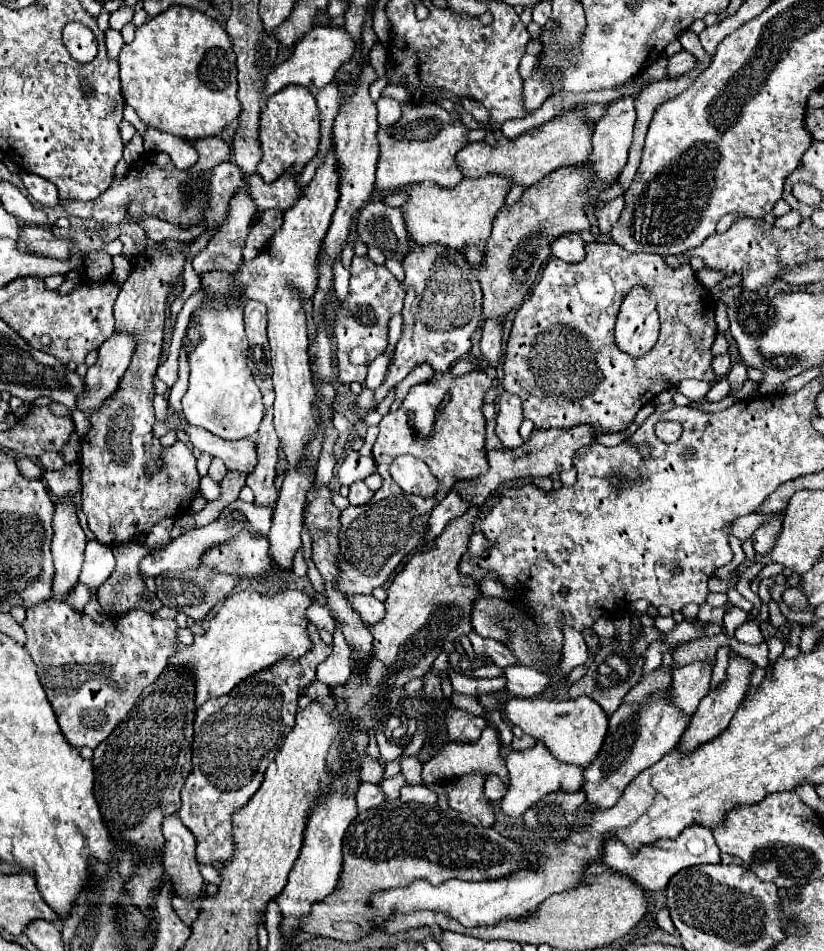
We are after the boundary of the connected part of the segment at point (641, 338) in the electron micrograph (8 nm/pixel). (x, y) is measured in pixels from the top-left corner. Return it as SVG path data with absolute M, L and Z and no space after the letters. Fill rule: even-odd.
M634 286L622 300L616 326L614 326L614 342L616 346L640 358L648 354L658 340L658 312L656 300L646 290L646 286Z

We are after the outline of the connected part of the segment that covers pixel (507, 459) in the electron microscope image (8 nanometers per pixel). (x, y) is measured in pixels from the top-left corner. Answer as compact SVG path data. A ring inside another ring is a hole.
M574 426L574 428L550 428L550 430L534 430L530 442L522 444L514 450L492 450L488 452L488 464L490 470L480 476L478 480L460 480L456 482L456 488L460 490L462 498L466 498L470 504L484 504L484 500L502 484L524 480L532 476L550 476L560 474L562 470L572 468L572 456L578 448L590 444L594 440L594 432L590 426Z

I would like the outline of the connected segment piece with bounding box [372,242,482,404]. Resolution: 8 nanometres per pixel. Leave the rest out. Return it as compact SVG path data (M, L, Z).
M414 242L412 244L412 252L404 258L404 272L406 272L406 280L404 280L404 290L406 290L406 300L404 300L404 308L402 308L402 316L404 316L404 332L402 338L396 344L396 354L394 360L390 362L386 374L384 374L384 382L374 388L374 402L380 404L386 394L406 378L406 374L418 366L428 362L434 370L442 370L446 372L452 362L460 360L466 352L470 352L472 348L472 334L480 328L480 320L482 320L482 290L480 290L480 282L476 280L476 276L472 274L470 266L466 266L466 262L462 262L462 254L456 252L454 248L446 248L446 246L418 246Z

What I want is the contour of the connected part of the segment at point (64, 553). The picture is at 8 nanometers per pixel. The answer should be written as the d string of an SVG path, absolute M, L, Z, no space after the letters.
M72 498L58 500L52 526L54 526L52 556L56 568L52 598L64 600L78 582L80 568L84 562L84 546L88 542L86 532L78 524L76 504L72 502Z

